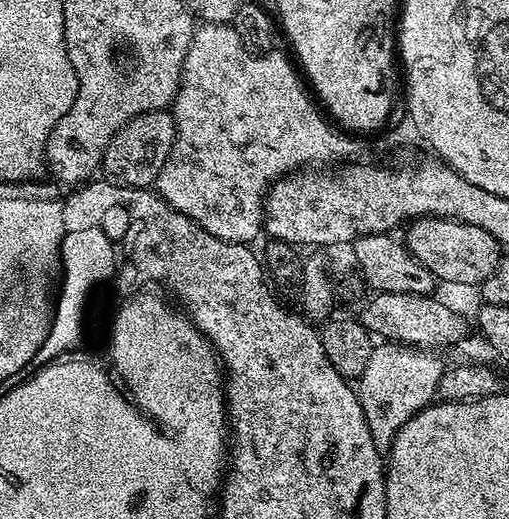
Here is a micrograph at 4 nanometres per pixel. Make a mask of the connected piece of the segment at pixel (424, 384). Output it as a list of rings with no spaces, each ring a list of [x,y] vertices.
[[[379,343],[374,346],[369,363],[357,380],[357,392],[369,431],[380,451],[390,450],[397,431],[436,400],[445,368],[445,362],[439,357],[442,356],[438,352],[410,345]]]

